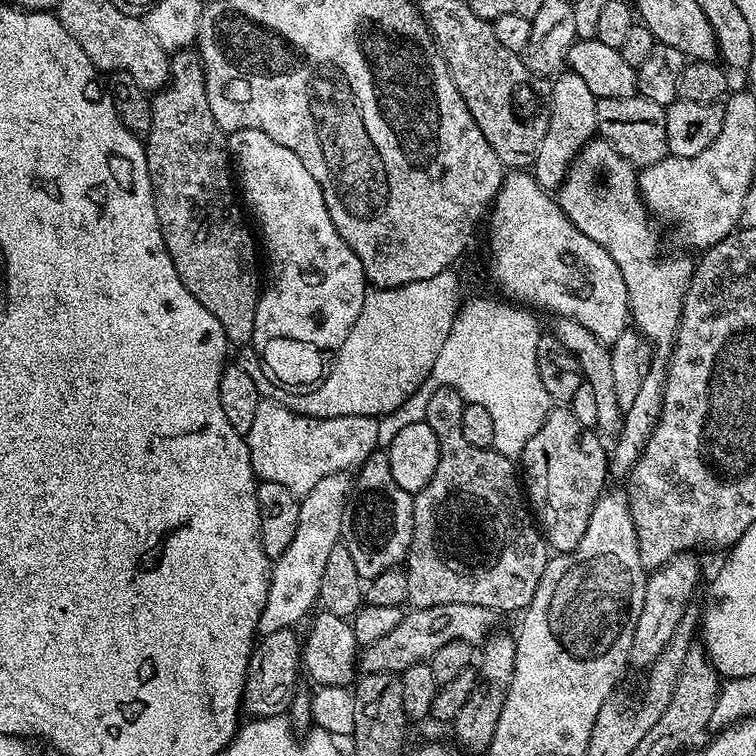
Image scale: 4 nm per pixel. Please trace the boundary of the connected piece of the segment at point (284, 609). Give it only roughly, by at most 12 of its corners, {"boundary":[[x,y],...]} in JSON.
{"boundary":[[353,477],[300,500],[298,531],[270,568],[260,636],[296,628],[319,601]]}

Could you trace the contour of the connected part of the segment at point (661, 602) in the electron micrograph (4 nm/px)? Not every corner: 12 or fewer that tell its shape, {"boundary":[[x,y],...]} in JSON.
{"boundary":[[693,553],[647,580],[629,663],[651,667],[700,580]]}

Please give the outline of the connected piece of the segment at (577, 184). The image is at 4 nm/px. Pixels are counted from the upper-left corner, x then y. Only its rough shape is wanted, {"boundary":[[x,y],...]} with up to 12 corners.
{"boundary":[[593,138],[558,189],[560,209],[618,262],[652,365],[610,448],[638,462],[693,261],[663,260],[637,169]]}

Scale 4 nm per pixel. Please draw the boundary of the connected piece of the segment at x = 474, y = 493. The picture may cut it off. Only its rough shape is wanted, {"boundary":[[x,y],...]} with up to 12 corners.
{"boundary":[[462,438],[440,441],[412,498],[413,609],[527,609],[550,549],[517,465]]}

